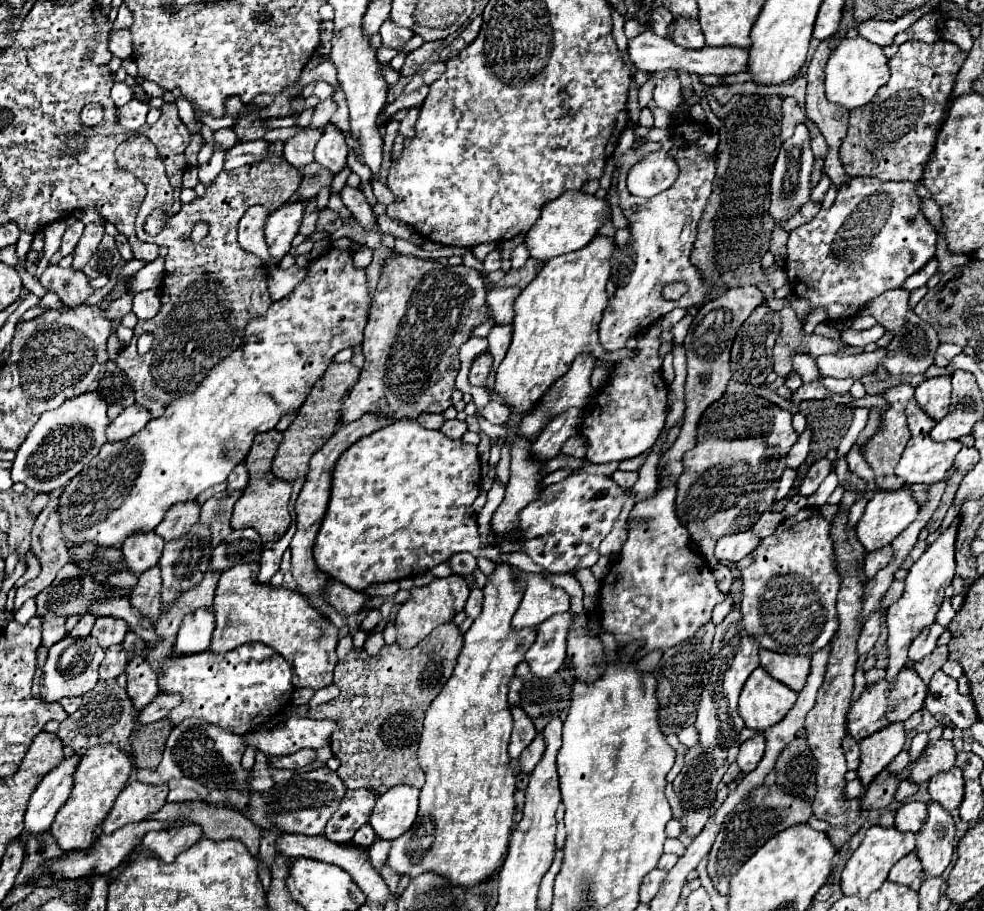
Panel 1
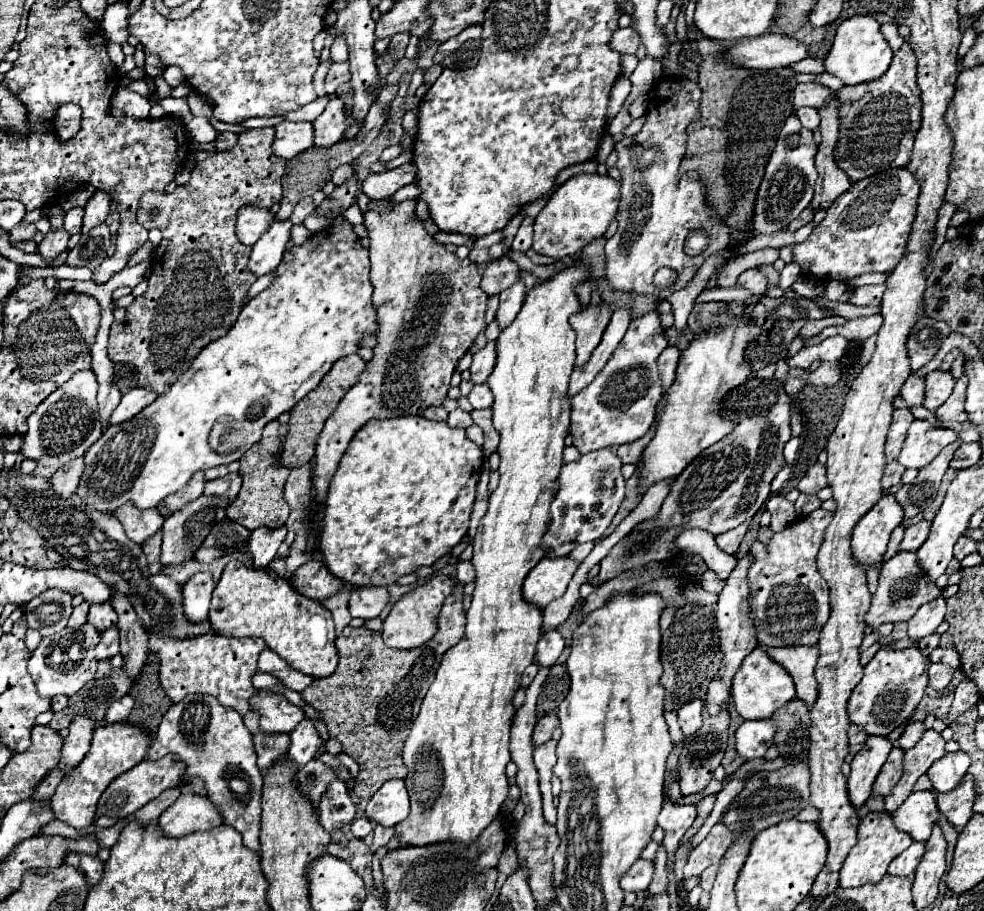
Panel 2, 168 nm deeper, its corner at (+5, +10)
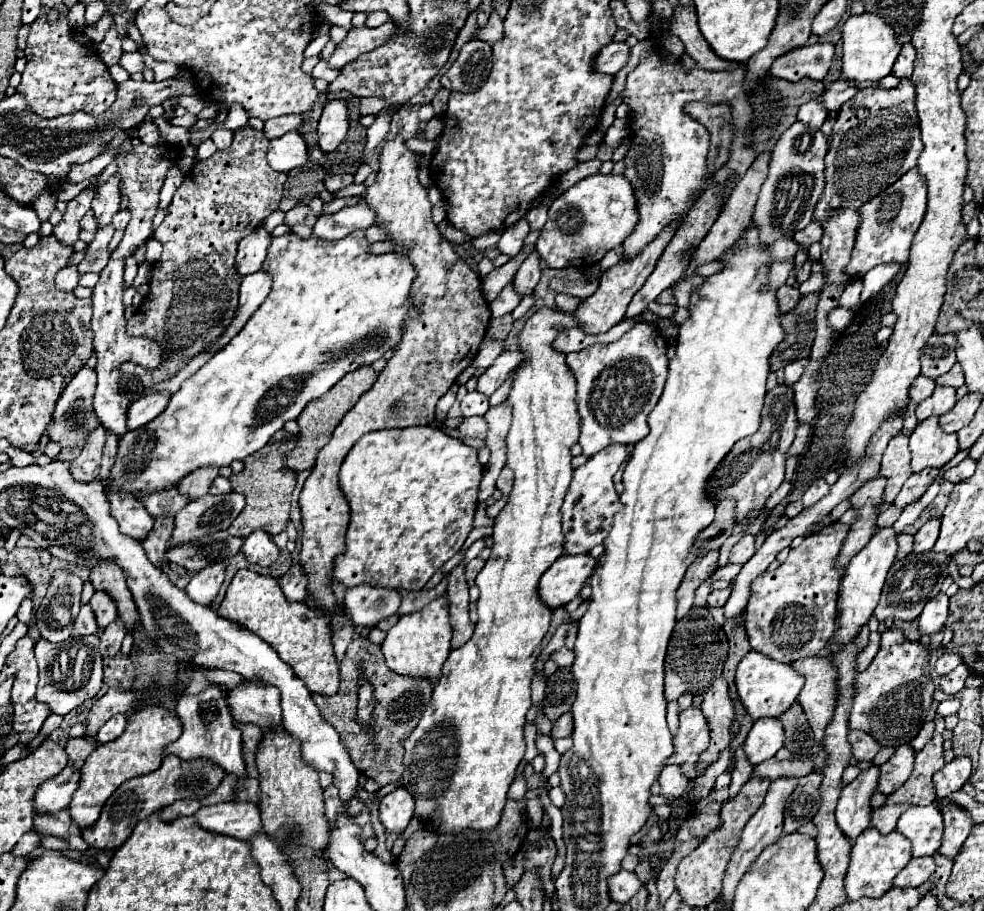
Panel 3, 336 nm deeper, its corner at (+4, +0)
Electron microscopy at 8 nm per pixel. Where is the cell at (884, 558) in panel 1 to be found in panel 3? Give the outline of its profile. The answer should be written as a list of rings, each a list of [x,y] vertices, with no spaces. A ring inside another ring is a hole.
[[[901,533],[901,535],[897,537],[897,543],[899,543],[897,559],[905,557],[909,551],[913,551],[913,535],[905,535],[905,533]]]

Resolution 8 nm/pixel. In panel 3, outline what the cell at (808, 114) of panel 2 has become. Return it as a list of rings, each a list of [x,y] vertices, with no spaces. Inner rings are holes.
[[[809,101],[805,105],[799,107],[797,119],[805,125],[813,125],[813,127],[821,127],[823,121],[827,119],[827,109],[819,103],[819,101]]]

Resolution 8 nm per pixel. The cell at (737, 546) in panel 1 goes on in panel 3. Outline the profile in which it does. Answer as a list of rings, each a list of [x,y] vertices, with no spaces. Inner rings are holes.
[[[745,535],[733,549],[731,549],[731,563],[743,565],[747,563],[755,553],[755,537],[753,535]]]

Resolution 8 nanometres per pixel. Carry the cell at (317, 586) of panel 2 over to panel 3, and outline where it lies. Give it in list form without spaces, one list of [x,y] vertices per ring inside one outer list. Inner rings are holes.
[[[295,563],[289,573],[279,579],[279,585],[289,601],[305,601],[307,599],[307,577],[301,571],[301,565]]]

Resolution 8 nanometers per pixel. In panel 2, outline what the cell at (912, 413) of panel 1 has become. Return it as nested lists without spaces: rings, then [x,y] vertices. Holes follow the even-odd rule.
[[[910,375],[902,385],[900,395],[908,407],[920,407],[924,403],[924,377]]]

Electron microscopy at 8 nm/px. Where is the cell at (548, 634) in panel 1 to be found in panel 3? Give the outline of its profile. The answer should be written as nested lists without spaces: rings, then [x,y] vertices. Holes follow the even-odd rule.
[[[561,647],[559,651],[555,651],[555,653],[551,655],[551,659],[553,659],[553,661],[559,665],[559,667],[571,667],[571,665],[573,665],[575,655],[573,655],[573,651],[571,651],[571,649]]]

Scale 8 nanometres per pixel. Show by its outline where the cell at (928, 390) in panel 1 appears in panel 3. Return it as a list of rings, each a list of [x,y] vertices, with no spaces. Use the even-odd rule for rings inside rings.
[[[935,387],[933,395],[927,397],[925,401],[919,403],[917,407],[917,419],[923,421],[927,417],[933,417],[933,415],[943,415],[947,411],[951,411],[955,407],[955,389],[953,387]]]

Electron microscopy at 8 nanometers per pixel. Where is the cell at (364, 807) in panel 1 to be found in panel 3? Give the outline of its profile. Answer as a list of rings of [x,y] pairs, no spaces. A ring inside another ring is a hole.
[[[329,785],[329,787],[325,789],[325,817],[329,819],[331,825],[333,825],[335,817],[337,817],[339,807],[341,807],[341,799],[339,799],[337,787],[335,787],[335,785]]]

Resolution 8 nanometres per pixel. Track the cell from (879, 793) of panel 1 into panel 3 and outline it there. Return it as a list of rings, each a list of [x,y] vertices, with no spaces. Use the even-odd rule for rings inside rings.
[[[905,745],[905,747],[899,747],[895,751],[895,755],[883,763],[879,767],[879,785],[877,789],[883,793],[883,795],[889,795],[893,793],[897,787],[901,787],[907,777],[911,775],[913,771],[913,759],[915,759],[915,751],[911,745]]]

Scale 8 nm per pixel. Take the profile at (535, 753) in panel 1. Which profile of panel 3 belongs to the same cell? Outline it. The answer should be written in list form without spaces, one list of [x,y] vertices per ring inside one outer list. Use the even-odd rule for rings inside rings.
[[[571,711],[561,715],[557,721],[555,721],[555,727],[553,727],[553,733],[551,737],[553,739],[559,739],[559,737],[569,737],[573,733],[573,717],[571,717]]]

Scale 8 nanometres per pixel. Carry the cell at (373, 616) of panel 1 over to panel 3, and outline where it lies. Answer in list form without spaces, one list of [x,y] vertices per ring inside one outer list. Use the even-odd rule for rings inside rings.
[[[357,585],[345,591],[343,605],[355,627],[375,627],[399,609],[401,595],[397,589]]]

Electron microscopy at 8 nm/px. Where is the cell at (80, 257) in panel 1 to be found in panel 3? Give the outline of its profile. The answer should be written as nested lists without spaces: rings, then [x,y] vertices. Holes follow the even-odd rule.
[[[115,173],[103,185],[99,185],[95,189],[95,199],[93,199],[91,209],[95,211],[99,227],[109,225],[111,219],[113,219],[113,215],[119,211],[119,201],[121,201],[119,183],[121,183],[121,177]]]

